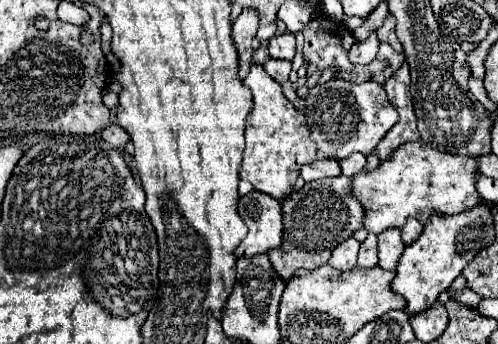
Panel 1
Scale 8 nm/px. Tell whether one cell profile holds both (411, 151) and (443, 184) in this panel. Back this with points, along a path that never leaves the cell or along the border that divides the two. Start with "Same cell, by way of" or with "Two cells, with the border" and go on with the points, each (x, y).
Same cell, by way of (432, 156)

